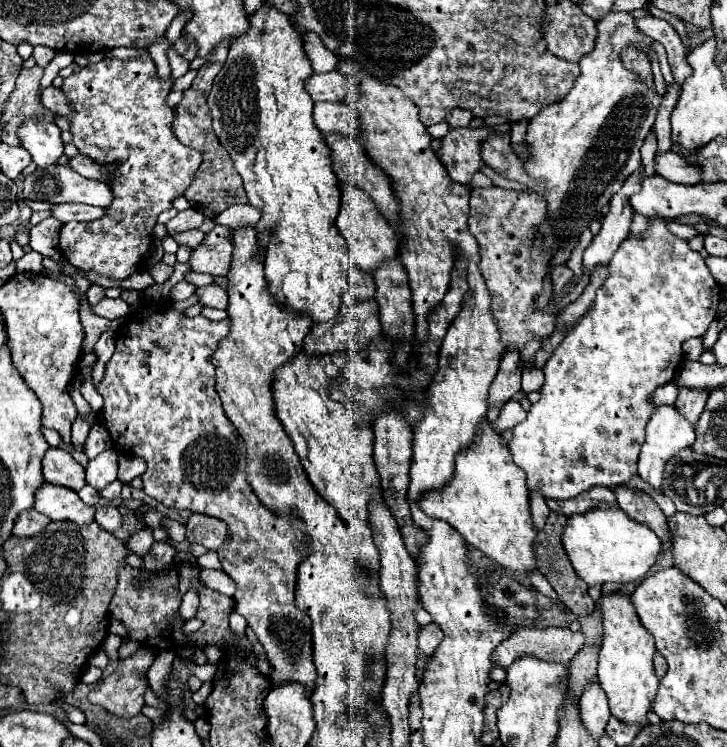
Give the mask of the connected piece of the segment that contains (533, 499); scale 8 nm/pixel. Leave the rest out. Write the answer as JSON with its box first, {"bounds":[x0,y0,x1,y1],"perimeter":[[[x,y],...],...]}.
{"bounds":[530,492,550,530],"perimeter":[[[538,492],[530,494],[530,508],[532,508],[532,520],[536,522],[536,530],[540,530],[550,514],[550,508],[548,508],[546,500],[542,498],[542,494],[538,494]]]}

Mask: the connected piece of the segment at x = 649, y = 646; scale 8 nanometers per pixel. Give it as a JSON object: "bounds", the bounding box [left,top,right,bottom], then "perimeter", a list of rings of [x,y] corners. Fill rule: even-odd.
{"bounds":[598,596,660,728],"perimeter":[[[602,596],[600,608],[604,614],[604,642],[598,658],[598,682],[608,696],[610,714],[624,724],[640,724],[644,728],[660,684],[652,666],[652,656],[656,652],[654,638],[640,624],[626,596]]]}

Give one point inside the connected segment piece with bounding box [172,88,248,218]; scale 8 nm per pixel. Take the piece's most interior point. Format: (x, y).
(216, 186)

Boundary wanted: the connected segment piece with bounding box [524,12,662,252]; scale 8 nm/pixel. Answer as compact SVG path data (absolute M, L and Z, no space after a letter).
M612 12L606 18L602 18L598 24L598 38L596 48L588 56L580 58L580 76L574 82L574 88L566 94L564 100L546 106L542 112L538 112L528 122L528 132L524 146L528 150L528 160L524 162L524 170L532 180L542 180L540 186L528 188L528 192L544 196L546 200L546 222L536 228L534 246L544 248L546 252L560 252L570 242L578 242L580 230L586 228L592 218L610 202L610 198L620 190L624 180L640 170L640 146L646 138L646 134L652 130L658 106L662 102L662 96L656 92L656 88L644 84L636 72L624 68L624 62L620 60L622 50L628 48L632 42L642 44L644 50L654 50L652 46L656 40L646 36L644 32L636 30L636 20L628 12Z

